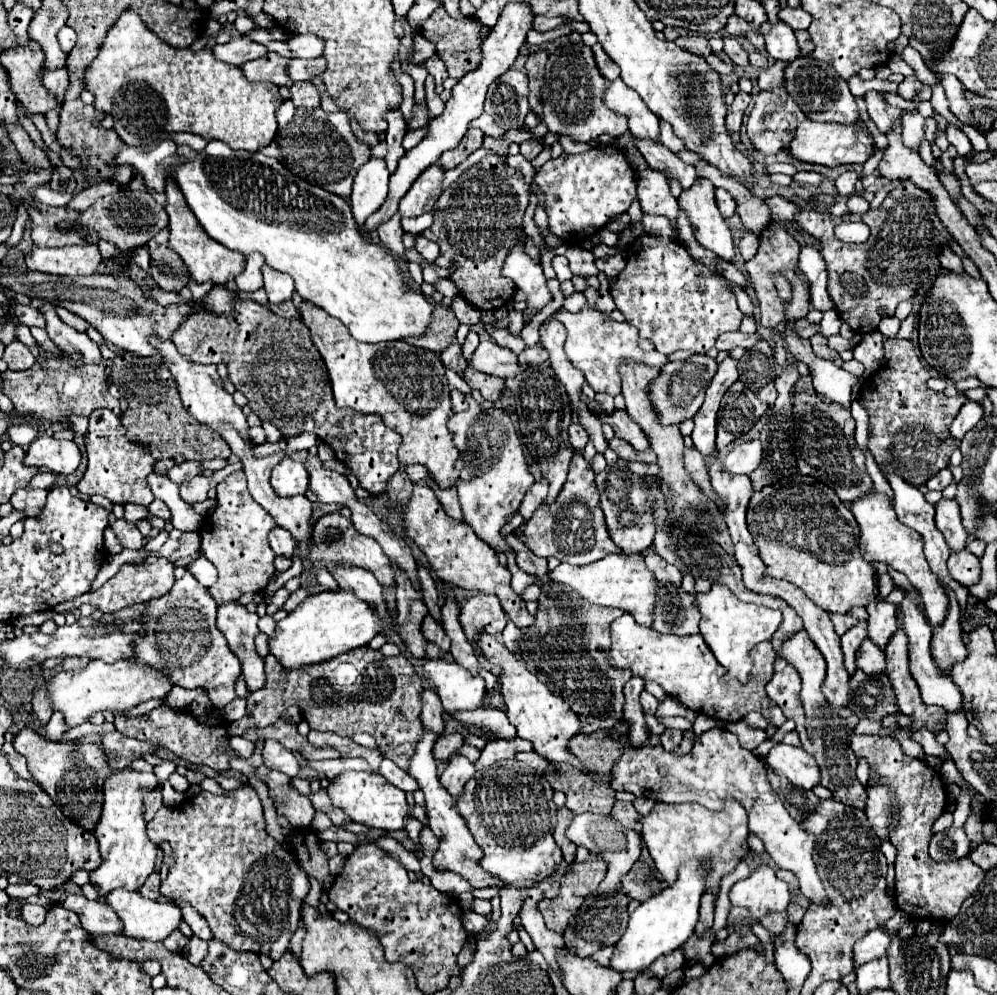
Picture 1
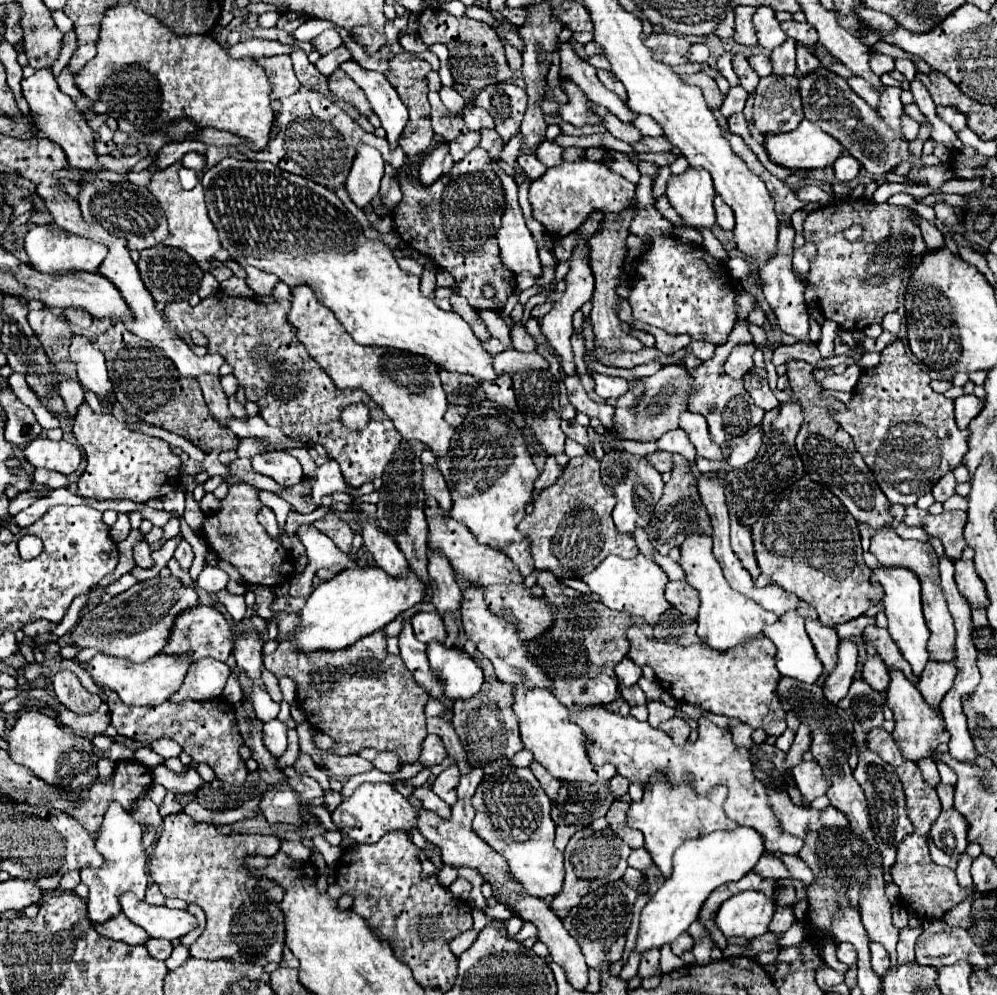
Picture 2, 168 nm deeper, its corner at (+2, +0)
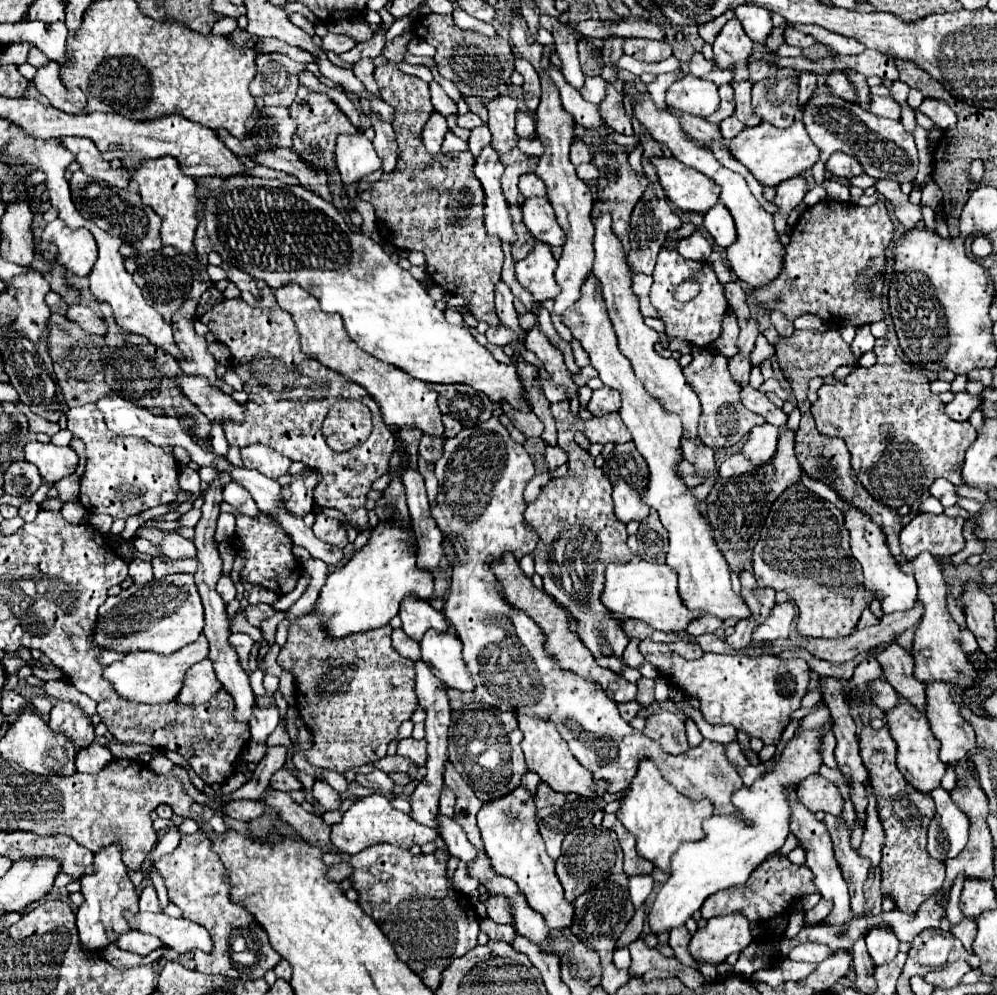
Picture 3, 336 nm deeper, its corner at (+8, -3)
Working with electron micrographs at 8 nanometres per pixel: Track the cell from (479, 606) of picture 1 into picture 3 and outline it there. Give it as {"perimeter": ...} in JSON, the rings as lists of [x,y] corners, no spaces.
{"perimeter":[[[496,707],[452,709],[450,761],[480,801],[502,797],[520,785],[520,777],[526,771],[520,741],[522,731],[512,711],[500,711]]]}

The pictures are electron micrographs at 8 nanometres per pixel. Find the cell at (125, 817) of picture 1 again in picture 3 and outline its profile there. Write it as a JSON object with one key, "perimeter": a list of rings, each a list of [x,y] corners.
{"perimeter":[[[112,843],[108,847],[102,847],[94,855],[94,873],[80,877],[84,903],[76,911],[76,925],[80,933],[82,949],[86,951],[102,951],[106,945],[114,943],[120,933],[126,933],[130,925],[122,917],[124,909],[130,909],[132,913],[138,913],[138,893],[126,873],[126,865],[122,861],[120,843]]]}

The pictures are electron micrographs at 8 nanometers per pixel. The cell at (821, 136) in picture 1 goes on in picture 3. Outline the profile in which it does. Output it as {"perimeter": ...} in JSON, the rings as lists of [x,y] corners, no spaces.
{"perimeter":[[[800,117],[788,129],[776,129],[770,123],[760,123],[756,127],[748,127],[730,141],[730,151],[766,187],[776,187],[778,183],[794,177],[794,175],[802,175],[802,173],[810,171],[812,165],[820,159],[818,147],[810,141]]]}

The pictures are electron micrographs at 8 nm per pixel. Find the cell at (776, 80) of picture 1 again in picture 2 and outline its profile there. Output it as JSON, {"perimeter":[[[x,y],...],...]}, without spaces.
{"perimeter":[[[788,38],[784,44],[770,52],[774,74],[794,74],[796,72],[796,40]]]}

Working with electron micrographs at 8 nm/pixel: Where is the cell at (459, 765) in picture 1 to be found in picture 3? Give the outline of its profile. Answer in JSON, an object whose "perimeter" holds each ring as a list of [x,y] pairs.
{"perimeter":[[[444,785],[442,787],[442,793],[440,793],[440,813],[452,817],[454,815],[454,803],[456,803],[454,791],[450,791],[450,787]]]}

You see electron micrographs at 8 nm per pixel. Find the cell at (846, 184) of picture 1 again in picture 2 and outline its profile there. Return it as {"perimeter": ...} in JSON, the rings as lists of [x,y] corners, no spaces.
{"perimeter":[[[842,154],[842,156],[832,164],[832,168],[834,168],[834,174],[836,174],[836,178],[838,178],[840,182],[850,182],[850,180],[854,180],[854,178],[858,176],[858,172],[860,172],[860,162],[858,162],[856,158],[852,158],[850,154]]]}

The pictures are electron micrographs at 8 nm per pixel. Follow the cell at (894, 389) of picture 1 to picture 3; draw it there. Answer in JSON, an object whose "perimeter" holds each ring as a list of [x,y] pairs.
{"perimeter":[[[876,339],[874,353],[878,361],[870,369],[856,367],[846,379],[822,387],[826,393],[818,393],[818,399],[812,403],[812,417],[822,435],[840,437],[846,441],[856,477],[866,491],[884,505],[898,509],[902,505],[914,505],[940,477],[960,485],[964,453],[976,441],[978,433],[968,421],[958,423],[944,413],[944,403],[930,391],[926,373],[912,363],[902,361],[888,339]]]}

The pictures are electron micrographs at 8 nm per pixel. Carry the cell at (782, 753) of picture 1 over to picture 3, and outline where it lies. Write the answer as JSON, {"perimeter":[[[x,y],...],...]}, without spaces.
{"perimeter":[[[810,775],[798,787],[798,801],[808,807],[812,813],[826,811],[838,815],[844,807],[844,799],[834,783],[824,779],[822,775]]]}

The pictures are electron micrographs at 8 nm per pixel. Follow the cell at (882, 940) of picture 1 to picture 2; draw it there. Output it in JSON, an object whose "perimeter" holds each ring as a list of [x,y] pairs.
{"perimeter":[[[838,942],[836,944],[836,958],[840,962],[844,962],[846,966],[854,966],[856,964],[856,950],[852,946],[848,946],[848,942]]]}

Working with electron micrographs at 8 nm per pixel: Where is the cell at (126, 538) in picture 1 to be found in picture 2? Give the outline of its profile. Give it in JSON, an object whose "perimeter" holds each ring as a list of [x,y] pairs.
{"perimeter":[[[140,540],[134,546],[134,560],[136,560],[136,566],[140,566],[140,568],[154,568],[152,550],[150,550],[150,544],[146,540]]]}

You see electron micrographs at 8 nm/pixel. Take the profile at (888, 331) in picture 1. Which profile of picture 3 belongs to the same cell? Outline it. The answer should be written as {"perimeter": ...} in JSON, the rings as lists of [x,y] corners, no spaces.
{"perimeter":[[[858,327],[856,329],[856,339],[852,341],[852,351],[854,353],[858,353],[858,355],[862,355],[862,353],[866,353],[866,351],[872,351],[872,347],[874,347],[874,337],[872,337],[872,333],[870,333],[870,327]]]}

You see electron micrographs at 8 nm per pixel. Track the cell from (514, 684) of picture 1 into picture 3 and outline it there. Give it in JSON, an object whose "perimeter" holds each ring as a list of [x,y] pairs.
{"perimeter":[[[518,715],[520,731],[524,733],[522,739],[522,751],[526,757],[526,767],[530,771],[536,771],[542,781],[546,781],[554,791],[560,793],[576,793],[576,795],[586,795],[586,797],[600,797],[606,793],[606,783],[604,781],[594,781],[592,773],[582,769],[582,765],[572,757],[566,741],[562,741],[558,727],[552,721],[546,721],[538,715],[528,717],[528,715]]]}

